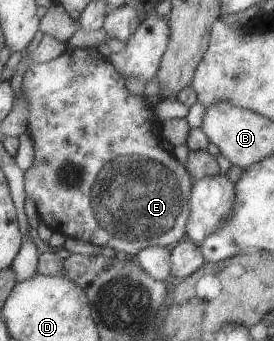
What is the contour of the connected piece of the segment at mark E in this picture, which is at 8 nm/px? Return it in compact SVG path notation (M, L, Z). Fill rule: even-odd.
M66 48L57 58L49 62L31 62L22 77L20 90L25 94L29 114L27 114L27 128L24 138L33 142L34 156L27 170L22 171L24 176L24 191L27 198L31 198L36 206L39 220L43 221L52 232L58 232L63 236L77 238L81 242L89 242L95 246L107 246L115 252L125 252L129 259L139 250L150 246L172 248L177 242L185 238L185 223L189 218L189 195L192 179L174 155L165 150L160 136L162 127L159 118L155 114L155 108L150 105L145 96L130 94L125 89L124 76L121 76L109 59L101 55L96 49L91 48Z

